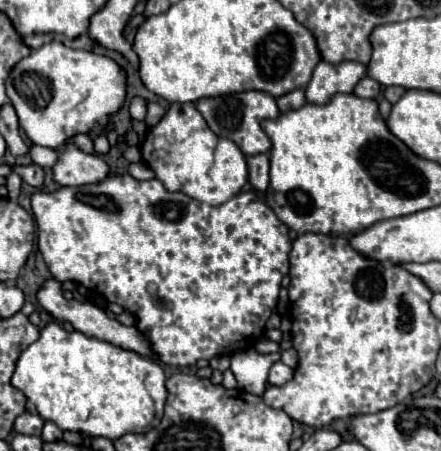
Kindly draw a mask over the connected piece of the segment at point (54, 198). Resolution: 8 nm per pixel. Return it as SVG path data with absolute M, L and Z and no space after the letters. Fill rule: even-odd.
M111 175L111 177L107 177L99 183L91 183L91 185L61 187L55 193L35 193L31 197L31 207L35 213L35 221L37 221L37 247L45 259L47 267L51 265L49 267L51 275L57 281L65 281L65 279L75 281L75 283L87 287L91 293L101 295L107 303L117 303L123 309L131 311L137 319L139 331L145 331L145 335L149 335L149 341L153 343L153 351L157 351L161 363L167 363L171 367L189 367L189 365L195 365L199 359L209 361L215 355L233 355L235 351L251 349L263 339L265 323L267 323L273 307L277 305L281 281L289 271L291 239L289 239L287 225L283 221L279 221L277 215L267 207L267 203L261 201L253 191L239 193L219 207L211 207L211 205L195 201L183 193L167 191L163 187L163 183L157 179L139 181L139 179L133 179L131 175ZM167 203L181 203L181 217L177 217L175 221L169 221L155 211L157 205L163 207Z

